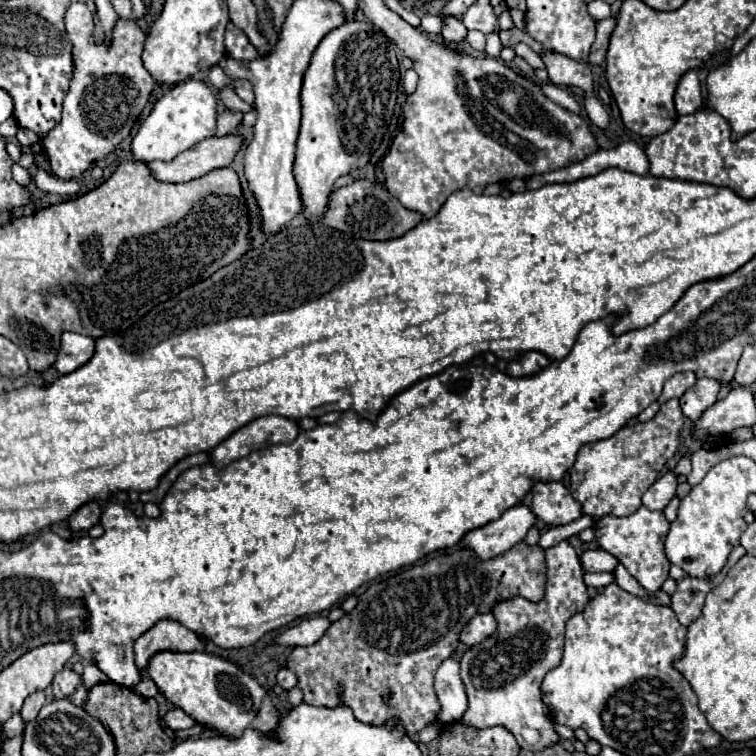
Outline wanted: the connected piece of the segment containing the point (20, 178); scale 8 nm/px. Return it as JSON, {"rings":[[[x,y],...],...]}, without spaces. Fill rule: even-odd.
{"rings":[[[18,163],[12,165],[12,175],[14,175],[16,183],[22,185],[22,187],[28,187],[28,185],[32,183],[32,175],[30,175],[30,171],[28,171],[28,169],[22,169]]]}

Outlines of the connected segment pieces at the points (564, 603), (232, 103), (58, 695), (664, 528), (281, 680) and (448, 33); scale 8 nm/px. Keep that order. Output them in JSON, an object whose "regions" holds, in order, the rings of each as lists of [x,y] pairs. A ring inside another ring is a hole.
{"regions":[[[[568,541],[546,549],[546,561],[548,581],[544,599],[540,603],[530,603],[526,599],[498,603],[492,611],[498,621],[496,635],[476,647],[470,647],[460,659],[460,677],[468,695],[468,709],[460,717],[460,723],[474,729],[488,729],[496,725],[506,727],[516,737],[518,745],[528,751],[542,751],[554,743],[564,745],[564,741],[554,733],[548,707],[544,707],[540,699],[540,683],[562,659],[566,621],[576,611],[582,611],[588,601],[582,579],[584,569]]],[[[226,87],[226,89],[222,89],[222,93],[220,93],[220,97],[222,97],[222,101],[224,101],[224,105],[226,105],[226,109],[230,109],[230,111],[240,111],[240,113],[246,113],[246,111],[250,111],[250,105],[248,103],[244,103],[230,87]]],[[[70,669],[60,671],[54,677],[54,681],[52,681],[52,695],[54,695],[54,699],[68,699],[76,691],[80,681],[82,681],[80,675],[76,675],[74,671],[70,671]]],[[[640,507],[636,513],[628,517],[602,517],[602,521],[594,523],[594,533],[600,549],[614,555],[634,577],[636,581],[648,591],[654,593],[662,587],[662,583],[668,579],[670,561],[664,553],[664,541],[670,531],[670,523],[664,517],[662,511],[650,511],[646,507]]],[[[280,667],[280,671],[278,671],[278,685],[284,687],[286,691],[292,689],[292,687],[296,687],[298,685],[296,673],[292,669],[288,669],[288,667]]],[[[446,19],[440,35],[446,43],[462,43],[466,39],[466,33],[466,27],[458,19]]]]}

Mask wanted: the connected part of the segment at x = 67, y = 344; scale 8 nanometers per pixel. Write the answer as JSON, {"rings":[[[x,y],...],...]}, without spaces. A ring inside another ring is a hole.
{"rings":[[[64,333],[62,335],[62,351],[54,363],[60,373],[72,373],[86,365],[96,353],[96,341],[86,335],[78,333]]]}

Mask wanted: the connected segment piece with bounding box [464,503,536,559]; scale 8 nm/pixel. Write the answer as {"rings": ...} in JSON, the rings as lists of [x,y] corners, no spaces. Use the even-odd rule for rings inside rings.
{"rings":[[[520,503],[506,509],[500,515],[500,519],[476,531],[470,531],[464,537],[464,543],[466,547],[472,547],[472,551],[476,551],[480,559],[492,559],[508,551],[516,543],[520,543],[526,537],[528,529],[534,525],[534,521],[536,521],[536,515],[532,513],[532,509]]]}

